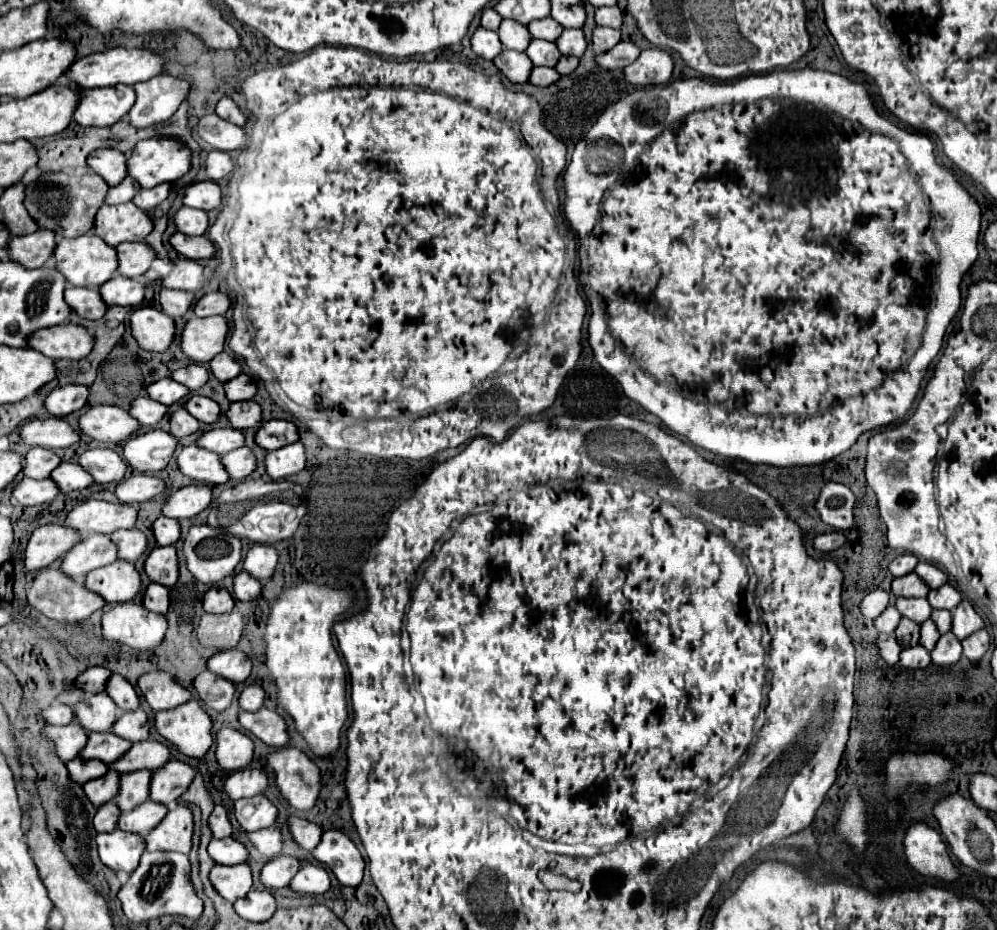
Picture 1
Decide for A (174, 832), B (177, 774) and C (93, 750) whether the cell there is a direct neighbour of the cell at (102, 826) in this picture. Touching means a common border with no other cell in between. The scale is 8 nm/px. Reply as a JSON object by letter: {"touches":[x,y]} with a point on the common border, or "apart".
{"A":"apart","B":"apart","C":"apart"}

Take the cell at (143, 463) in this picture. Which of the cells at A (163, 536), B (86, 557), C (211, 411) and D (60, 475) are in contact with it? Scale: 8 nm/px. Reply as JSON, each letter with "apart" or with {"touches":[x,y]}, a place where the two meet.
{"A":"apart","B":"apart","C":"apart","D":"apart"}

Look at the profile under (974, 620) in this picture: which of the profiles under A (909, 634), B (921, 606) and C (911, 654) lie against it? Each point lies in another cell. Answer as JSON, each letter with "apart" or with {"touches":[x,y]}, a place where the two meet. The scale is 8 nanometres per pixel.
{"A":"apart","B":"apart","C":"apart"}

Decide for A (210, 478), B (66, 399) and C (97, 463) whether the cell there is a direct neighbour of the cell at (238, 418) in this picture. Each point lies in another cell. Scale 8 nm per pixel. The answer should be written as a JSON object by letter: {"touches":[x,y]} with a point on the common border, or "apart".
{"A":"apart","B":"apart","C":"apart"}

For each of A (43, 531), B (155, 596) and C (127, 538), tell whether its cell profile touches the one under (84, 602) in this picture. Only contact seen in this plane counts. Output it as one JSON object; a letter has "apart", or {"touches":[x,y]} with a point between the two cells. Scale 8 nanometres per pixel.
{"A":{"touches":[44,568]},"B":"apart","C":"apart"}

